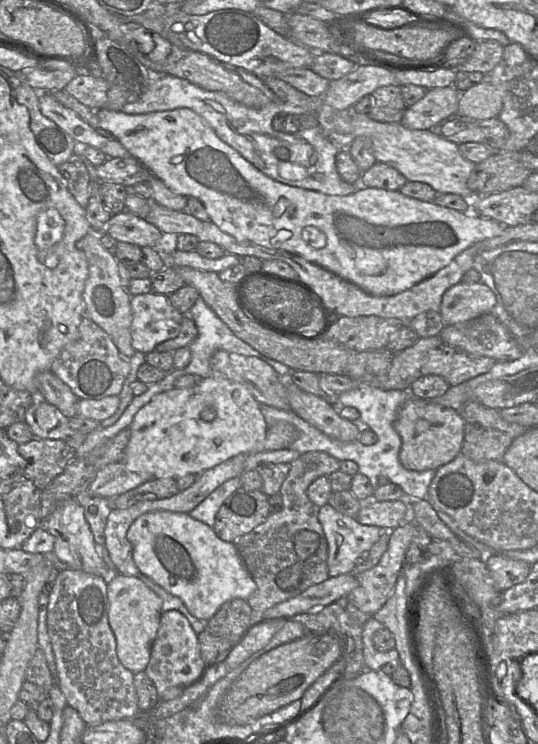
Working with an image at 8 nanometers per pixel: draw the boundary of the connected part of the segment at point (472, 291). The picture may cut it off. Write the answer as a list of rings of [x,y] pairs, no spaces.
[[[458,283],[445,291],[440,314],[445,326],[467,322],[492,311],[497,298],[484,283]]]

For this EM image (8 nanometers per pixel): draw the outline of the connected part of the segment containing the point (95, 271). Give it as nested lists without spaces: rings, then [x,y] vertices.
[[[95,232],[86,234],[76,243],[76,246],[84,252],[88,263],[88,277],[82,293],[85,315],[111,337],[121,354],[131,358],[136,352],[132,346],[131,337],[132,310],[130,299],[134,295],[130,295],[121,284],[116,257],[102,247]]]

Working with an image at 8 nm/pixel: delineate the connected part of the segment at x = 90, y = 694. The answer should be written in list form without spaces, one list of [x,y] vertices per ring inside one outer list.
[[[62,570],[54,582],[47,606],[47,629],[50,637],[59,688],[67,706],[74,708],[87,726],[97,726],[107,721],[132,719],[139,712],[134,686],[134,673],[126,669],[116,653],[116,639],[108,622],[109,602],[107,581],[79,570]]]

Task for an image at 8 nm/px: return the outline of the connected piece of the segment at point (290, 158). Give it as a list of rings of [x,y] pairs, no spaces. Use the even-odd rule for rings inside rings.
[[[156,75],[153,76],[149,90],[138,101],[126,103],[122,112],[146,114],[190,108],[214,129],[222,141],[238,151],[266,176],[286,185],[318,191],[326,195],[345,196],[353,193],[360,185],[345,182],[336,168],[339,143],[341,145],[345,139],[331,139],[319,126],[316,99],[321,97],[310,97],[276,77],[265,78],[264,82],[281,99],[281,102],[272,102],[262,108],[251,108],[236,102],[223,92],[205,90],[186,79],[173,75]],[[279,113],[297,116],[302,129],[296,133],[275,130],[272,122]]]

